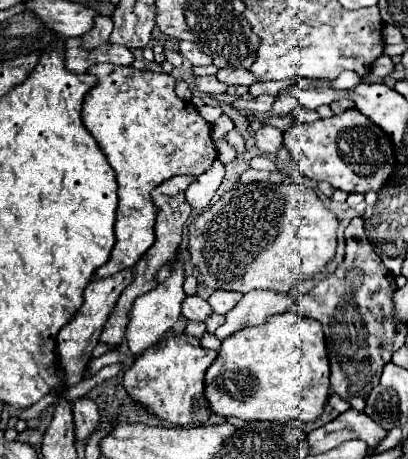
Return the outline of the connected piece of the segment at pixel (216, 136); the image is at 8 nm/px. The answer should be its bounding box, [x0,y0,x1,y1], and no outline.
[211,114,234,140]

